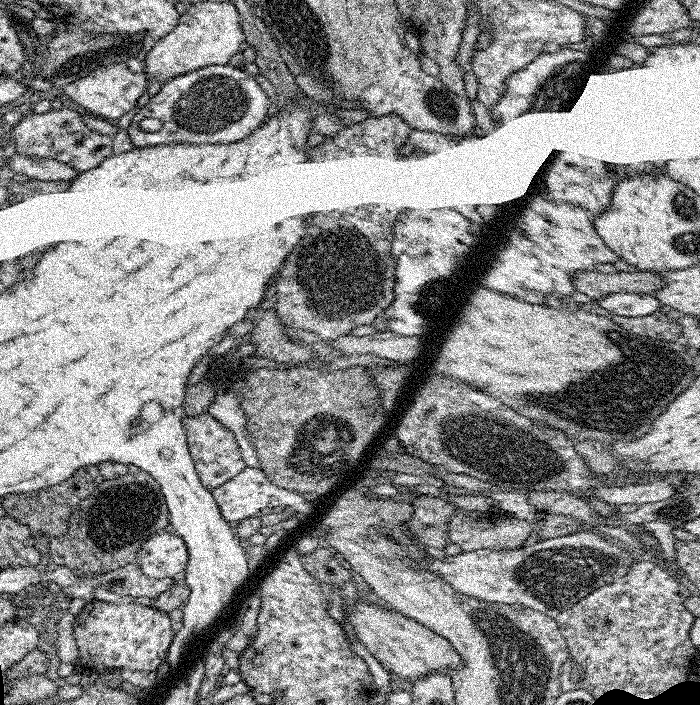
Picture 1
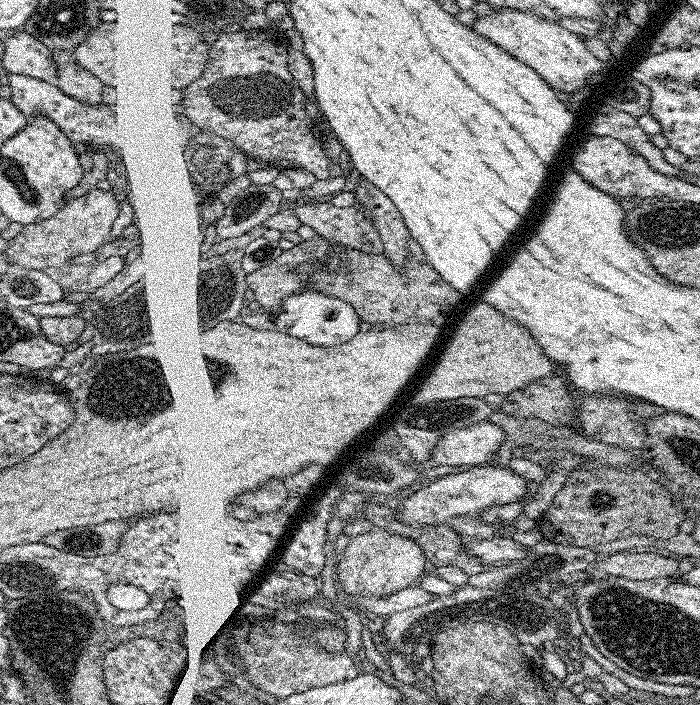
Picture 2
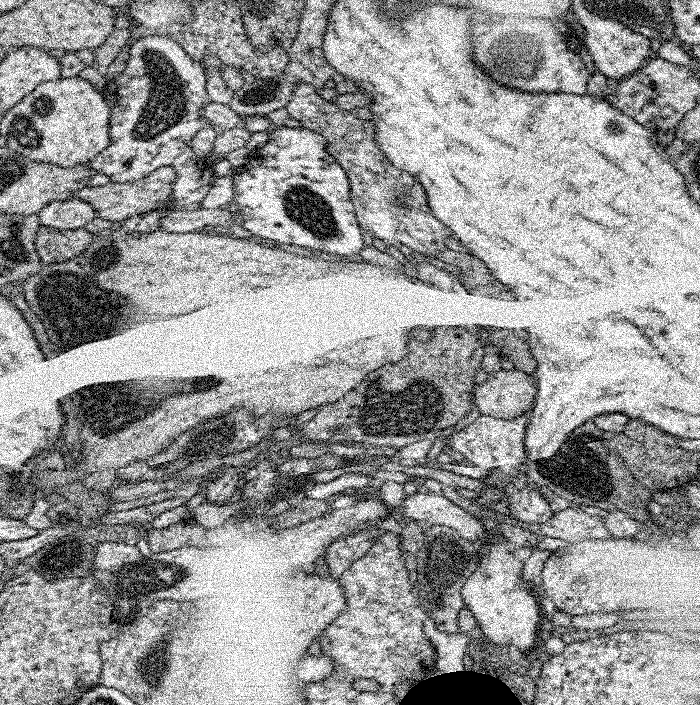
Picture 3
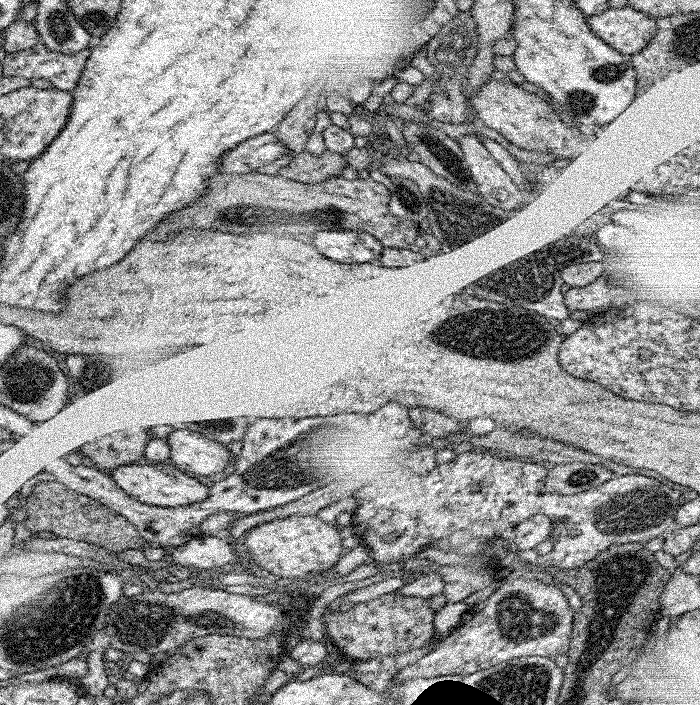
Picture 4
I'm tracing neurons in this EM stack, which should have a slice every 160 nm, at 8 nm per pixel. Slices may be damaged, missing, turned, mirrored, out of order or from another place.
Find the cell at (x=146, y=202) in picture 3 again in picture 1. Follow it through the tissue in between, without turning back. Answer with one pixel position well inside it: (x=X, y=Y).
(x=643, y=282)

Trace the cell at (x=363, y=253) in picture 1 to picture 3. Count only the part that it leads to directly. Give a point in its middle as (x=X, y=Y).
(x=392, y=206)

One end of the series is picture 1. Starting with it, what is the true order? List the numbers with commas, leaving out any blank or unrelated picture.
1, 3, 2, 4

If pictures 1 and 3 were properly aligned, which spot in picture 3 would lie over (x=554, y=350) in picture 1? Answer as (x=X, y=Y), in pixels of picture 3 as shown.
(x=151, y=276)

